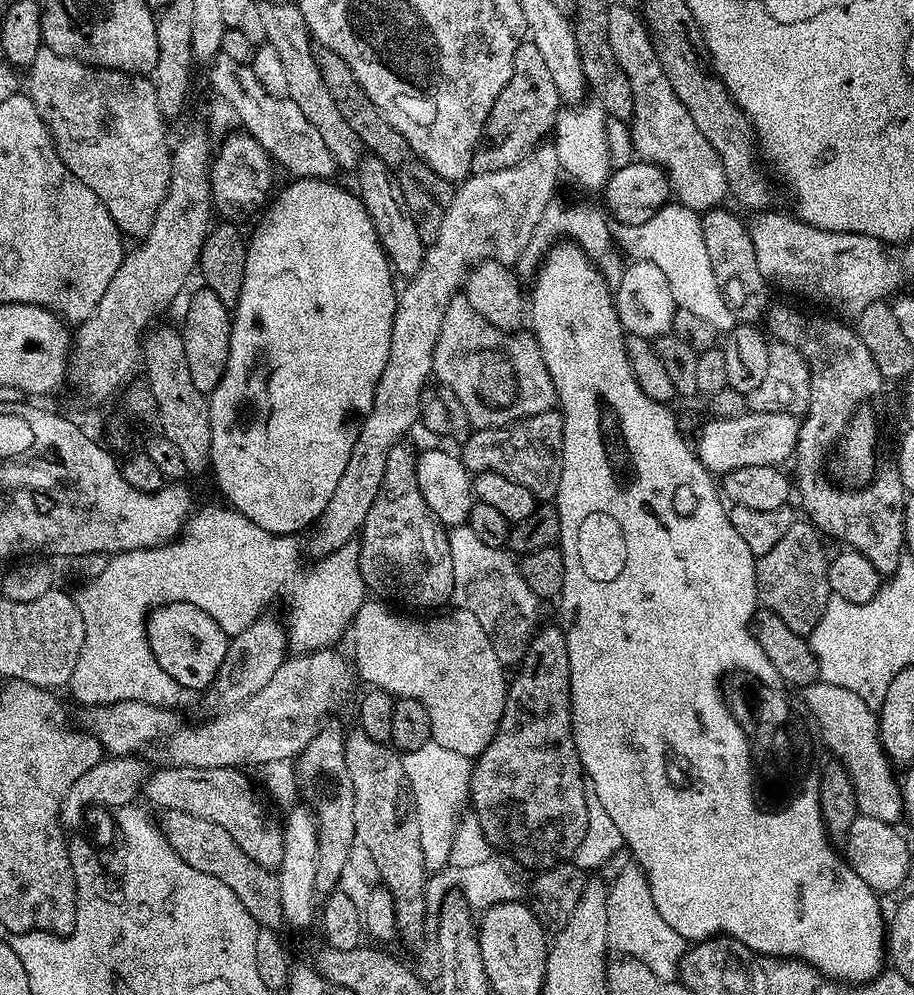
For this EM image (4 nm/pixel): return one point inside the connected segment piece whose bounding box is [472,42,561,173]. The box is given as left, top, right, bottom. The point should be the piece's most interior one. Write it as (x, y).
(528, 105)

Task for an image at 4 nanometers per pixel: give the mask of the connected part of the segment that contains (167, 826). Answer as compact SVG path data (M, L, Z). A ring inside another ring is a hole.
M167 810L163 816L164 837L187 864L202 870L202 874L210 874L226 886L230 886L230 890L234 890L234 894L240 899L242 906L246 906L246 910L256 919L257 925L261 929L272 930L277 927L276 923L281 923L280 883L277 880L277 873L273 869L264 868L257 860L250 858L250 854L246 854L246 850L242 850L242 846L238 846L236 839L230 834L226 834L226 830L222 830L222 826L218 826L218 822L210 822L206 818L198 818L194 814L186 814L182 810Z

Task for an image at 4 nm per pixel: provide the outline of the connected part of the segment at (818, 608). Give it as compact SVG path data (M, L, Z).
M796 518L785 527L782 538L776 540L776 545L756 562L757 601L774 614L778 614L778 618L782 618L782 622L786 622L790 630L805 638L811 637L814 626L818 626L830 595L830 556L829 553L824 553L823 542L825 543L821 533L811 522Z

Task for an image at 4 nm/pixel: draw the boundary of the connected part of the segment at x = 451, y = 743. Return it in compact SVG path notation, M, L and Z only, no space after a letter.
M365 599L351 622L350 638L352 636L352 648L356 651L354 664L361 679L365 680L365 685L391 692L393 697L422 702L430 714L435 744L454 750L454 754L478 758L496 736L504 717L509 686L509 681L504 680L505 665L498 662L498 654L494 654L494 646L490 646L490 638L486 638L482 622L478 622L478 618L465 608L433 615L436 616L433 620L411 620L408 616L391 612L387 607L391 608L379 599Z

